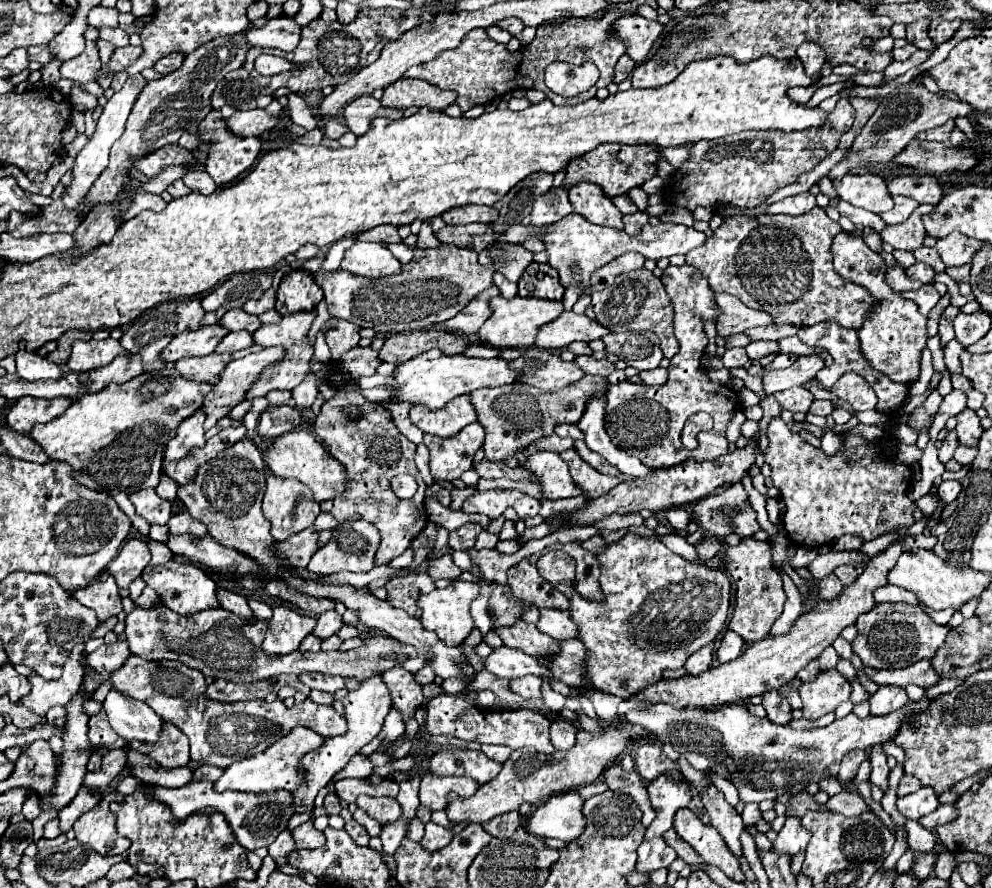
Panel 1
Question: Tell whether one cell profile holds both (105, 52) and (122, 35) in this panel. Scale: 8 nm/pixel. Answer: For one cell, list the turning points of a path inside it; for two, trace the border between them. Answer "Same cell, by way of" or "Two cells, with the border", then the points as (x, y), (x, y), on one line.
Two cells, with the border (100, 37), (102, 38), (102, 40), (107, 40), (108, 42), (110, 42), (110, 44), (113, 44), (116, 47)

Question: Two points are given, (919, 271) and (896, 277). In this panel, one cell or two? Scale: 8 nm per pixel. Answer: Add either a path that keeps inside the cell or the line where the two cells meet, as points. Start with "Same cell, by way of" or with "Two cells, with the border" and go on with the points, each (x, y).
Two cells, with the border (905, 269), (906, 274), (910, 278), (913, 278), (914, 280), (919, 280), (923, 285)

